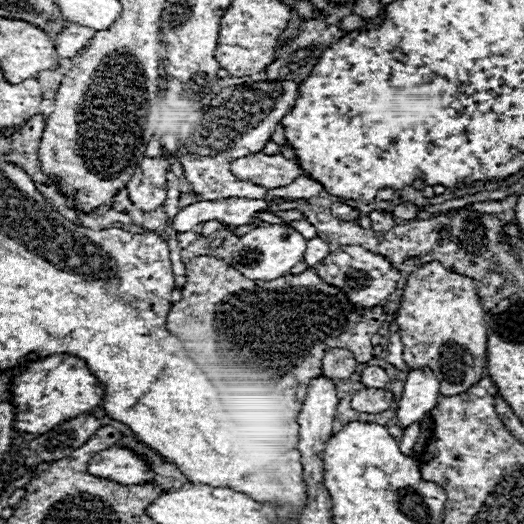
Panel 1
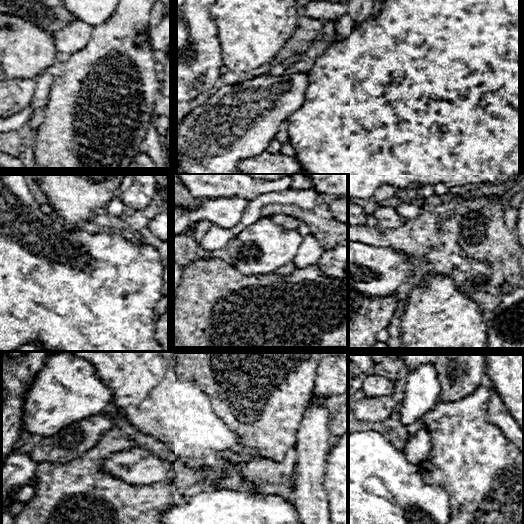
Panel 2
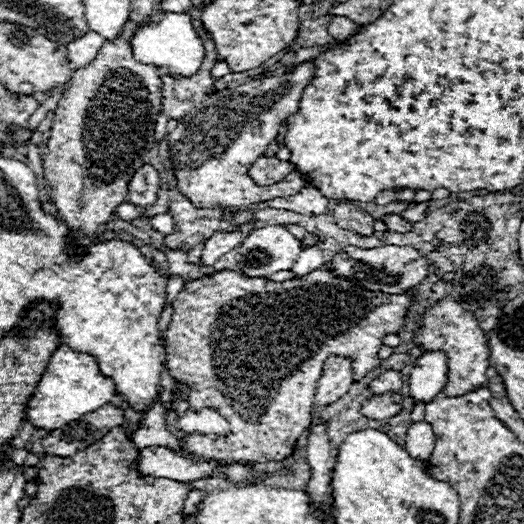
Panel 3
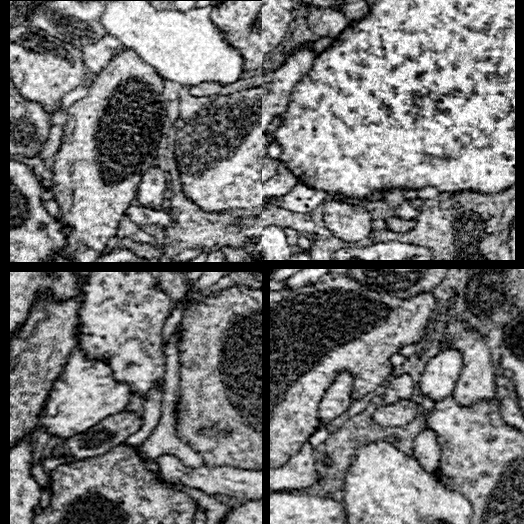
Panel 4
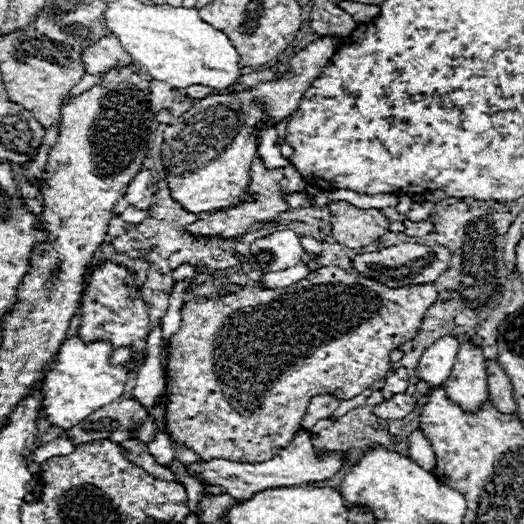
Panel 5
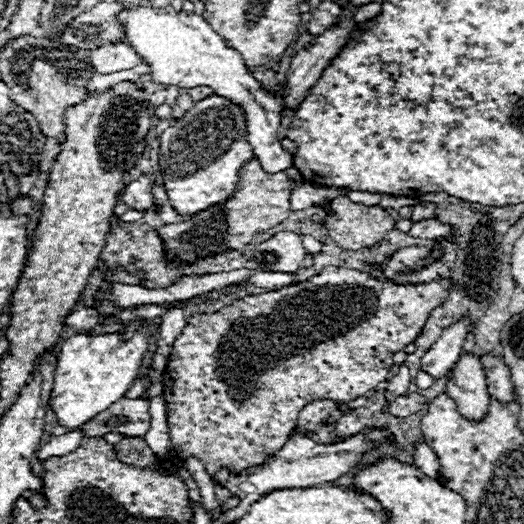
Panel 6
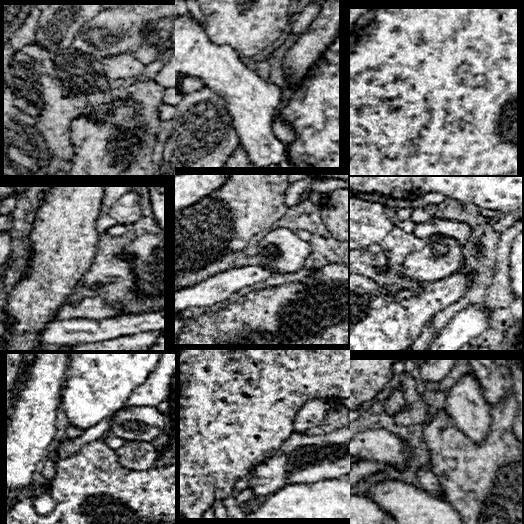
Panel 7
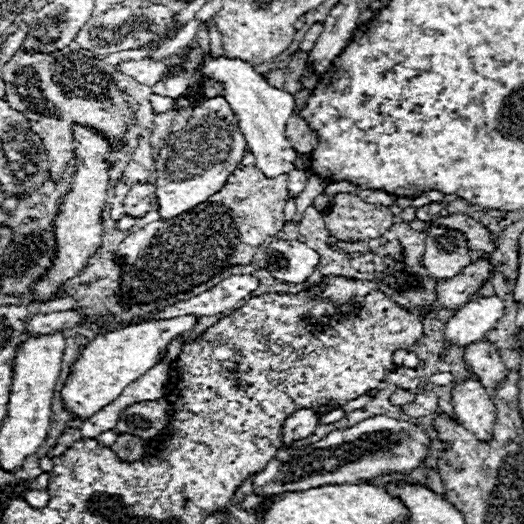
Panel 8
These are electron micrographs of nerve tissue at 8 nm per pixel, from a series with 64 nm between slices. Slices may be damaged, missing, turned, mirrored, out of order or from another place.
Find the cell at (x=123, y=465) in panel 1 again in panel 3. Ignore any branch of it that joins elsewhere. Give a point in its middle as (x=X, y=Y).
(x=153, y=461)

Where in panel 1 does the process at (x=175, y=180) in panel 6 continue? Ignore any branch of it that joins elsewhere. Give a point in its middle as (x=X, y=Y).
(x=240, y=121)

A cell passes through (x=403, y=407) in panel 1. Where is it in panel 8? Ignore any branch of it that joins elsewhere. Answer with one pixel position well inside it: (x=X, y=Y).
(x=469, y=325)

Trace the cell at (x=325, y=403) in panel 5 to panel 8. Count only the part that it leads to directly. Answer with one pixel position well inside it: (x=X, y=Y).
(x=301, y=424)

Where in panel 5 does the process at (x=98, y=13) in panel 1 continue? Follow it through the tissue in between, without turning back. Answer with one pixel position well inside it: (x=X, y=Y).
(x=173, y=44)

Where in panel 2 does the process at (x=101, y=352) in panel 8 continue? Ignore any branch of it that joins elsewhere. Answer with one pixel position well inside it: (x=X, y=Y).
(x=67, y=390)

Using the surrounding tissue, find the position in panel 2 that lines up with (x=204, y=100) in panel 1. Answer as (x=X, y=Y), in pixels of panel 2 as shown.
(x=207, y=97)

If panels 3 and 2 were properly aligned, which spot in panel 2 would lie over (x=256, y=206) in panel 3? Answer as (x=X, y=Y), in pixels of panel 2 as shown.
(x=252, y=202)

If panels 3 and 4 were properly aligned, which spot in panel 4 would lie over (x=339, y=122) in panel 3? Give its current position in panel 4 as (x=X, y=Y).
(x=330, y=120)

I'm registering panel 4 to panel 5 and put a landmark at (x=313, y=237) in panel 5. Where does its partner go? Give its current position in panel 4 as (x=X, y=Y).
(x=304, y=235)

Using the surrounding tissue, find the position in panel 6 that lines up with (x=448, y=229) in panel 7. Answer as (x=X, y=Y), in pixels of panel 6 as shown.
(x=450, y=228)

